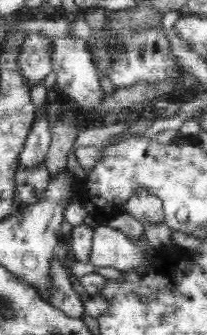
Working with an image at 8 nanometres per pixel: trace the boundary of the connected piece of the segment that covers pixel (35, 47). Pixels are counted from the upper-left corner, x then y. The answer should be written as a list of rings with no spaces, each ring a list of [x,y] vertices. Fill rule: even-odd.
[[[40,32],[27,35],[19,50],[17,61],[30,90],[43,83],[45,77],[52,72],[51,47],[47,37]]]

